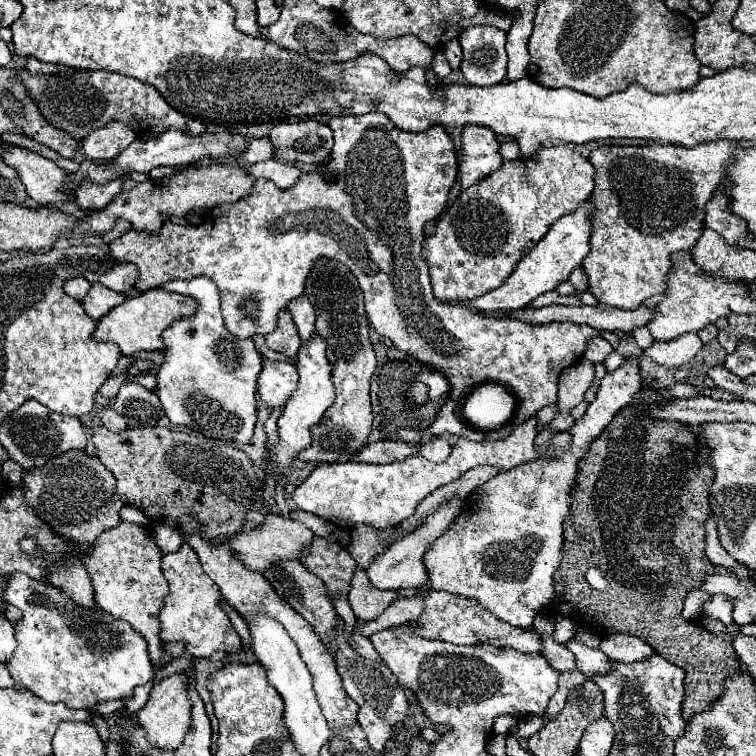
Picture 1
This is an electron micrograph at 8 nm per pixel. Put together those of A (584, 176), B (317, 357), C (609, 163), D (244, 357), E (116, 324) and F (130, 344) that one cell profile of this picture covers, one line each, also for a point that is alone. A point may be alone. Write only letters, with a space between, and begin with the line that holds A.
A
B
C
D
E F

